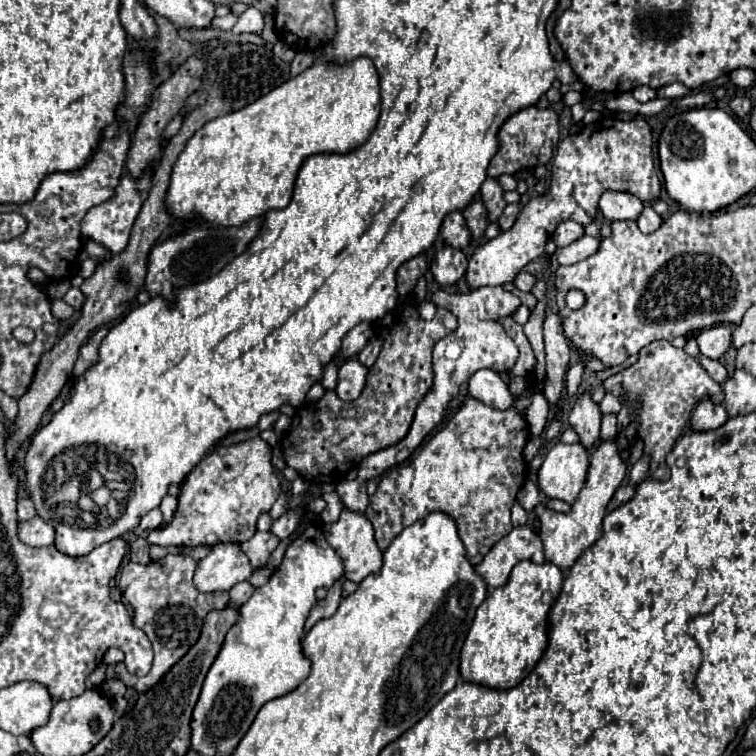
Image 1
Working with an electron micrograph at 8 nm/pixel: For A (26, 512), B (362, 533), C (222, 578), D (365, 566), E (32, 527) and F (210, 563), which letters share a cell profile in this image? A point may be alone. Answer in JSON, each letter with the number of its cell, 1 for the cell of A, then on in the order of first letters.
{"A":1,"B":2,"C":3,"D":2,"E":4,"F":3}

